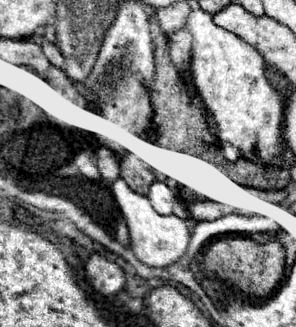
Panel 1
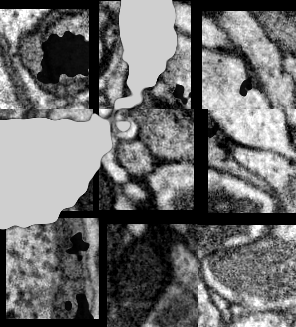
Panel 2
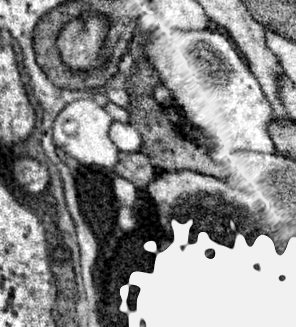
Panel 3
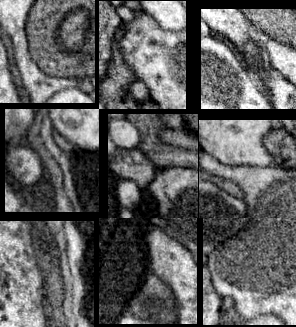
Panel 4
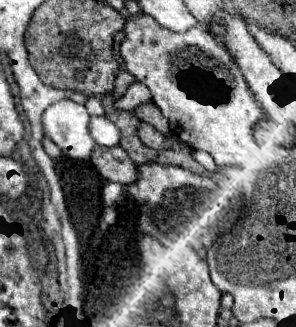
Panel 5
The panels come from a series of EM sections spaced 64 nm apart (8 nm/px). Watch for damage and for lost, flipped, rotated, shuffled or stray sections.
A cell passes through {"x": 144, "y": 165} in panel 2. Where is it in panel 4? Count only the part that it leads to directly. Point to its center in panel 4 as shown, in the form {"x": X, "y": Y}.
{"x": 134, "y": 165}

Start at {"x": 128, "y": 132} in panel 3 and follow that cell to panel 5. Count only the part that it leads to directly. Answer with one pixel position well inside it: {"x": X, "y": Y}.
{"x": 107, "y": 134}

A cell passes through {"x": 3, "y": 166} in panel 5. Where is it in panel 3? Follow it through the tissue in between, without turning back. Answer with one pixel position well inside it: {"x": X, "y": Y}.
{"x": 30, "y": 175}

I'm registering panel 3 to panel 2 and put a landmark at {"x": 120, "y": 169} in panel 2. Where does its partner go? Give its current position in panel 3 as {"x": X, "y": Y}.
{"x": 126, "y": 183}

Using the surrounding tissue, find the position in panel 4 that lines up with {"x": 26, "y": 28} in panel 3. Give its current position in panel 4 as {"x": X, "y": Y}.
{"x": 19, "y": 17}

